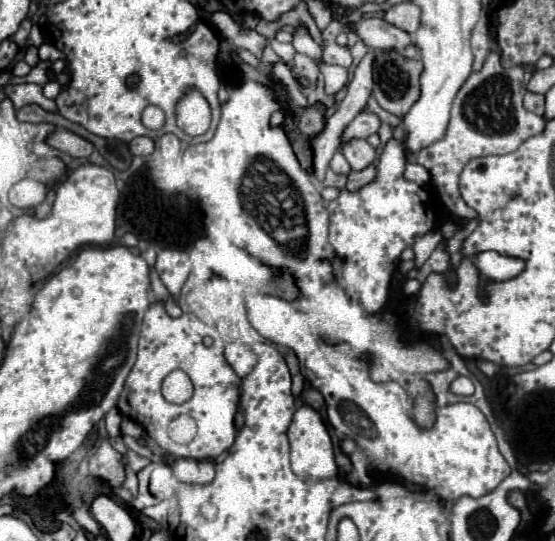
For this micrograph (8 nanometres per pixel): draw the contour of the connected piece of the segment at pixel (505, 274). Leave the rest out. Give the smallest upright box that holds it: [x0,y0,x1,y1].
[474,252,524,282]

